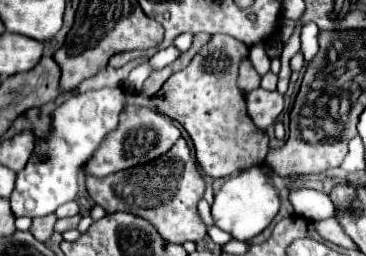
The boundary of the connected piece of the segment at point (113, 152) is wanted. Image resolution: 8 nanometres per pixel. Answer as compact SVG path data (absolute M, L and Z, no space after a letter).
M127 105L125 113L121 113L119 117L117 129L109 133L109 137L105 137L105 141L101 143L101 149L97 149L97 153L93 155L93 161L89 161L89 165L85 167L85 173L93 177L105 177L135 165L149 163L161 157L163 153L167 153L179 137L181 137L179 127L173 125L173 121L167 115L161 115L159 111L153 111L149 107Z

